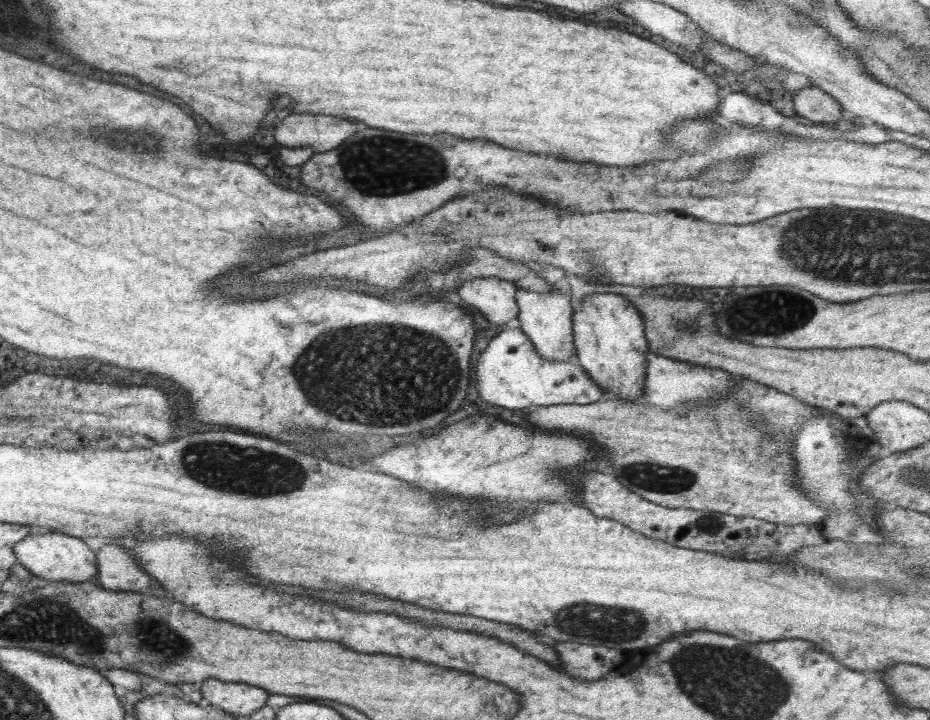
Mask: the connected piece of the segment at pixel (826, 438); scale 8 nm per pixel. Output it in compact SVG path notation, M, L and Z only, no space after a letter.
M826 411L821 415L814 415L805 422L801 431L798 431L791 444L791 454L797 462L797 480L799 486L805 490L807 496L815 498L821 506L829 510L830 516L823 522L824 528L819 531L828 540L846 541L863 545L879 545L883 543L883 536L876 530L872 530L863 518L855 511L855 500L849 491L849 475L853 474L851 469L851 456L842 443L839 430L856 438L858 447L870 445L872 450L865 452L867 456L879 456L884 454L875 432L868 426L865 416L846 418L841 417L834 411Z

